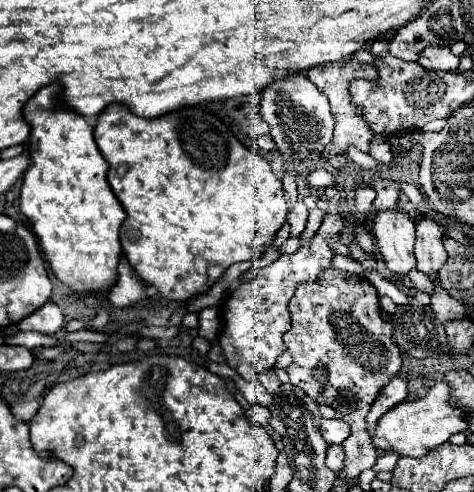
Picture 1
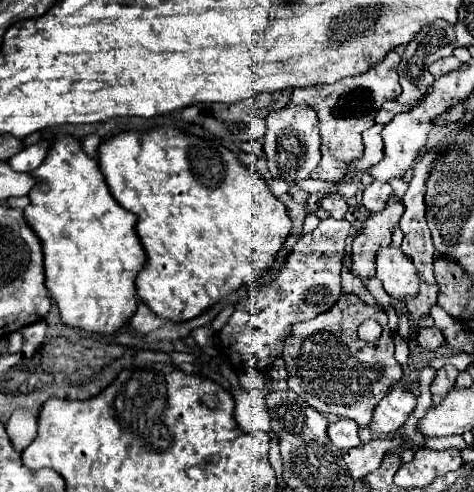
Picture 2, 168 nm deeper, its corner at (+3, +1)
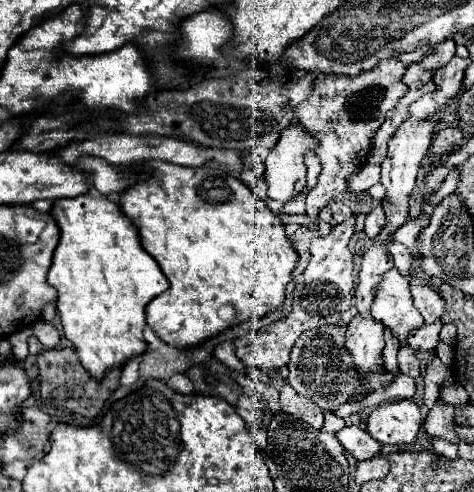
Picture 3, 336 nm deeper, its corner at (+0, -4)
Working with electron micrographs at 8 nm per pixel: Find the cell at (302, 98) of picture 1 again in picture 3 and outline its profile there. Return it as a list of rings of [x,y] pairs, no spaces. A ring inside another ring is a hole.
[[[298,124],[284,130],[276,148],[266,156],[266,184],[268,196],[286,204],[294,196],[308,190],[306,186],[306,166],[304,154],[306,150],[314,150],[316,140],[308,136]]]

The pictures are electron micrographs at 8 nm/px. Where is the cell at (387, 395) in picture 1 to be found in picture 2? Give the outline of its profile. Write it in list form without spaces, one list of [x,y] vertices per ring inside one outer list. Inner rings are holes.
[[[391,387],[389,393],[381,399],[381,403],[375,407],[369,429],[377,435],[397,431],[407,421],[415,405],[417,405],[417,397],[413,393],[401,387]]]

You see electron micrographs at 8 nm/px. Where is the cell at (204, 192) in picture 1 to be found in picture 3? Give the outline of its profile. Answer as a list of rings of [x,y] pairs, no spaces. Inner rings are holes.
[[[150,162],[154,170],[142,182],[132,184],[120,196],[120,210],[136,226],[140,244],[158,262],[170,282],[168,292],[156,296],[146,318],[152,332],[174,348],[198,346],[220,332],[248,320],[262,320],[266,314],[280,310],[286,298],[286,286],[292,280],[292,270],[298,264],[298,254],[290,248],[284,226],[278,216],[248,188],[242,180],[232,178],[216,164],[204,170],[176,166],[170,162]]]

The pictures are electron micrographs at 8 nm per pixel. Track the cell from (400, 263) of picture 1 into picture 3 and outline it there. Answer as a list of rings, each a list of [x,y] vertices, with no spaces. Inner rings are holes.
[[[396,268],[382,276],[382,284],[378,286],[372,304],[372,318],[388,328],[400,340],[400,346],[406,346],[408,334],[424,324],[420,312],[416,312],[412,304],[408,280]]]

